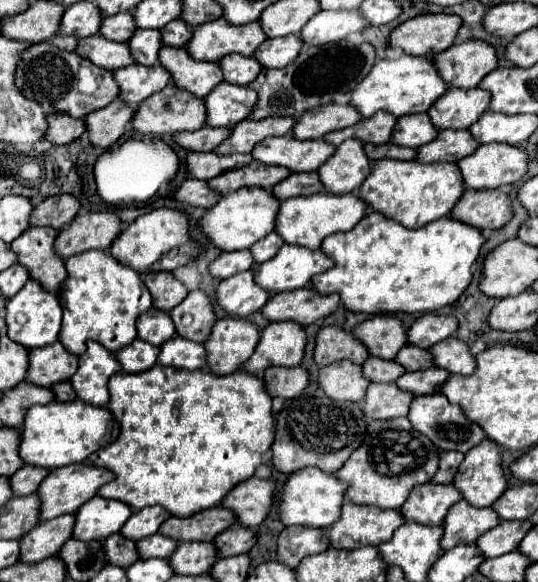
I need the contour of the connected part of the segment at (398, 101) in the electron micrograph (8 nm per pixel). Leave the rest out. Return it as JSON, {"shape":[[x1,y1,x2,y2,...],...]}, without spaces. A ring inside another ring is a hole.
{"shape":[[401,55,399,59,381,59,371,69,371,75,359,83,351,91,351,105,359,109,363,119,375,115,377,111,391,111,393,115,411,115,429,111,429,107,449,89,449,85,439,75,431,57,415,57,415,55]]}

